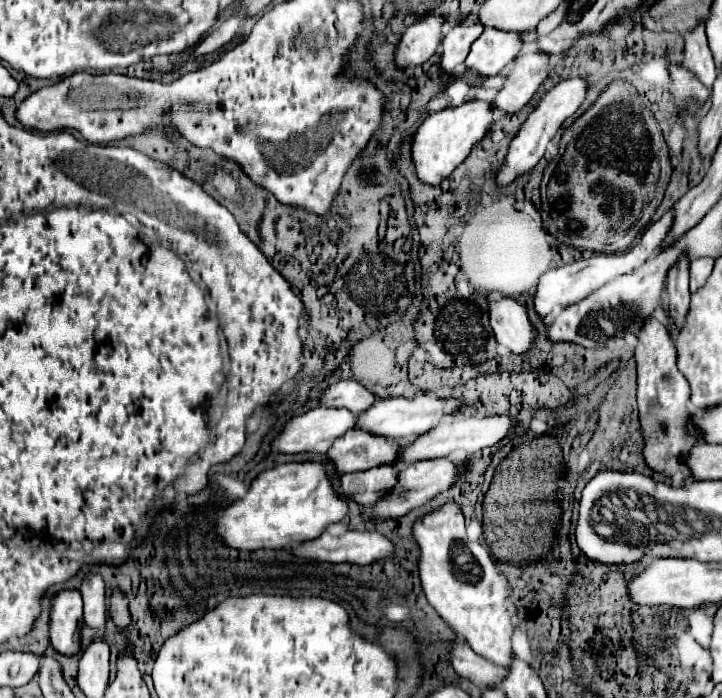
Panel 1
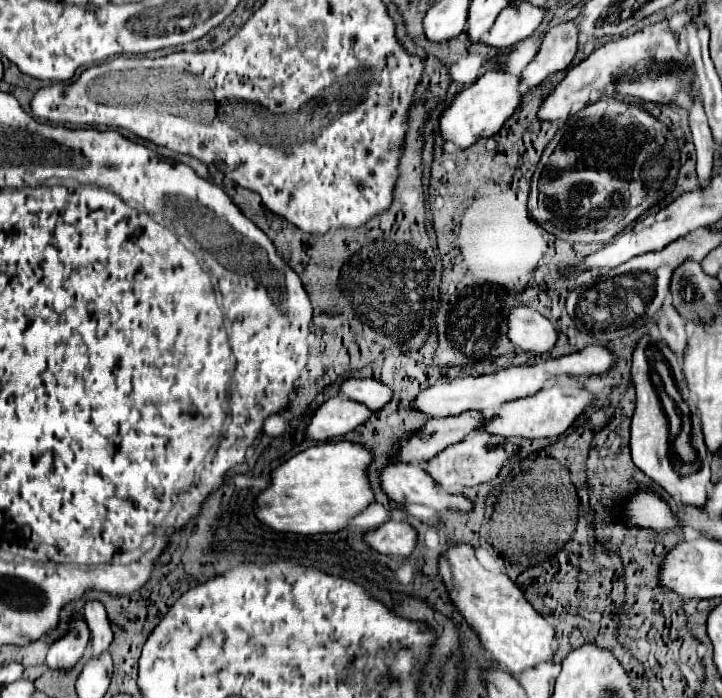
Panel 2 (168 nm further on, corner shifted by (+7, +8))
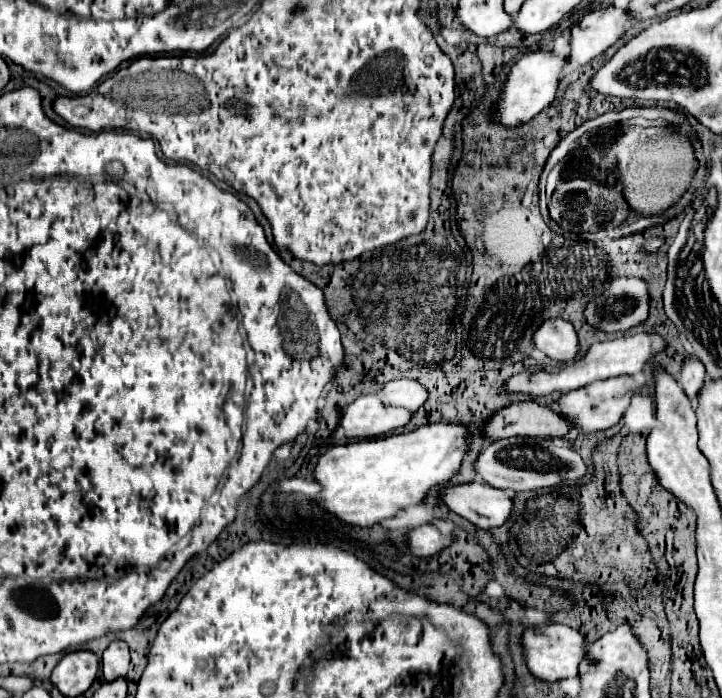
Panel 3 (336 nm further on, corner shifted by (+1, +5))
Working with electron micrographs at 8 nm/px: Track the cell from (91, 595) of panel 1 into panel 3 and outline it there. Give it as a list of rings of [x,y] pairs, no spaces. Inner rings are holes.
[[[113,641],[103,653],[103,675],[105,681],[113,681],[125,677],[129,671],[129,647],[125,641]]]

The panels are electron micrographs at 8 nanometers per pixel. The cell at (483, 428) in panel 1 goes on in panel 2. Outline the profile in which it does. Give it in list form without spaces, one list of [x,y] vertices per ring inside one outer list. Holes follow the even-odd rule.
[[[561,378],[549,384],[547,388],[539,390],[535,396],[527,396],[523,400],[509,400],[499,408],[495,414],[495,420],[487,420],[483,424],[483,432],[493,432],[503,438],[511,436],[523,436],[523,438],[557,438],[561,436],[581,414],[583,410],[591,404],[591,392],[581,386],[579,382],[571,378]]]

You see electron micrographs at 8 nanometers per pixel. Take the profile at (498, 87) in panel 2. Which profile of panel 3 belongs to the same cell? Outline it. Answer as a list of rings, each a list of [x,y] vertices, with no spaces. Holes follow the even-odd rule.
[[[551,51],[525,53],[509,71],[501,99],[493,109],[493,119],[505,127],[517,127],[531,121],[537,113],[541,113],[553,103],[557,85],[561,81],[561,71],[565,65],[567,65],[567,55],[555,55]]]

